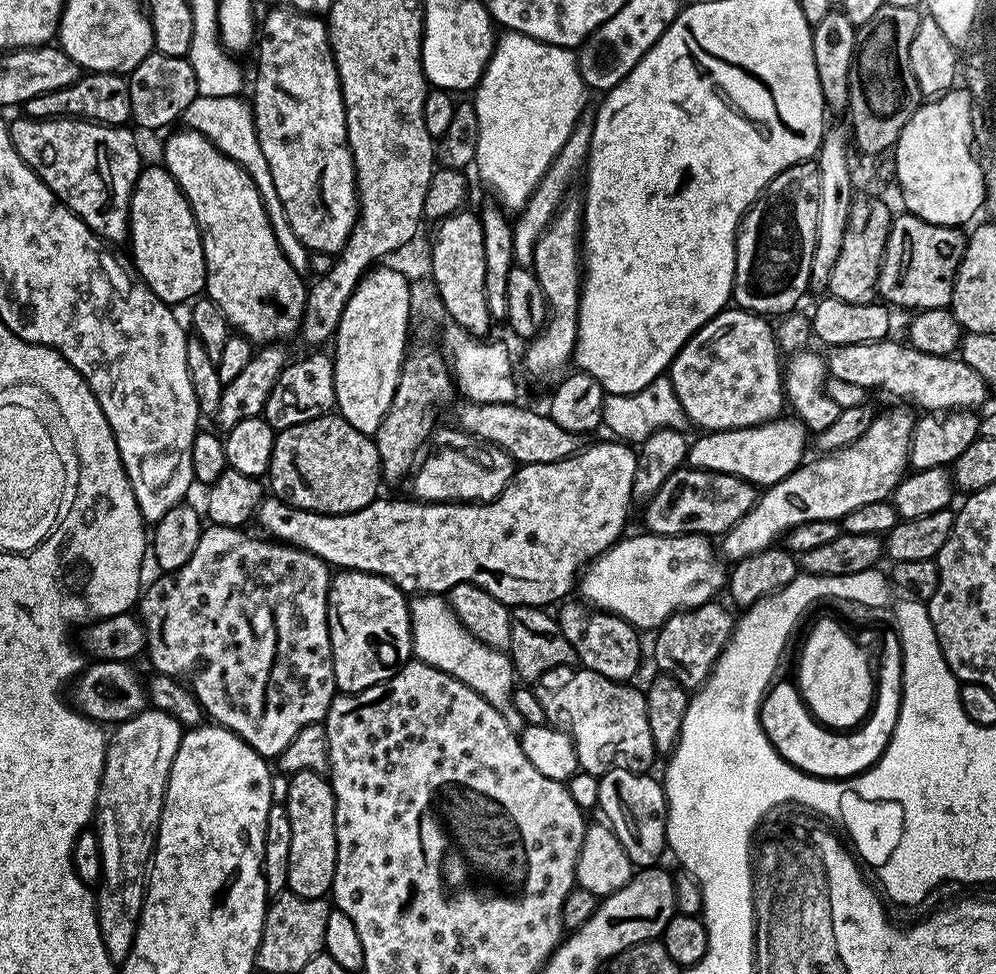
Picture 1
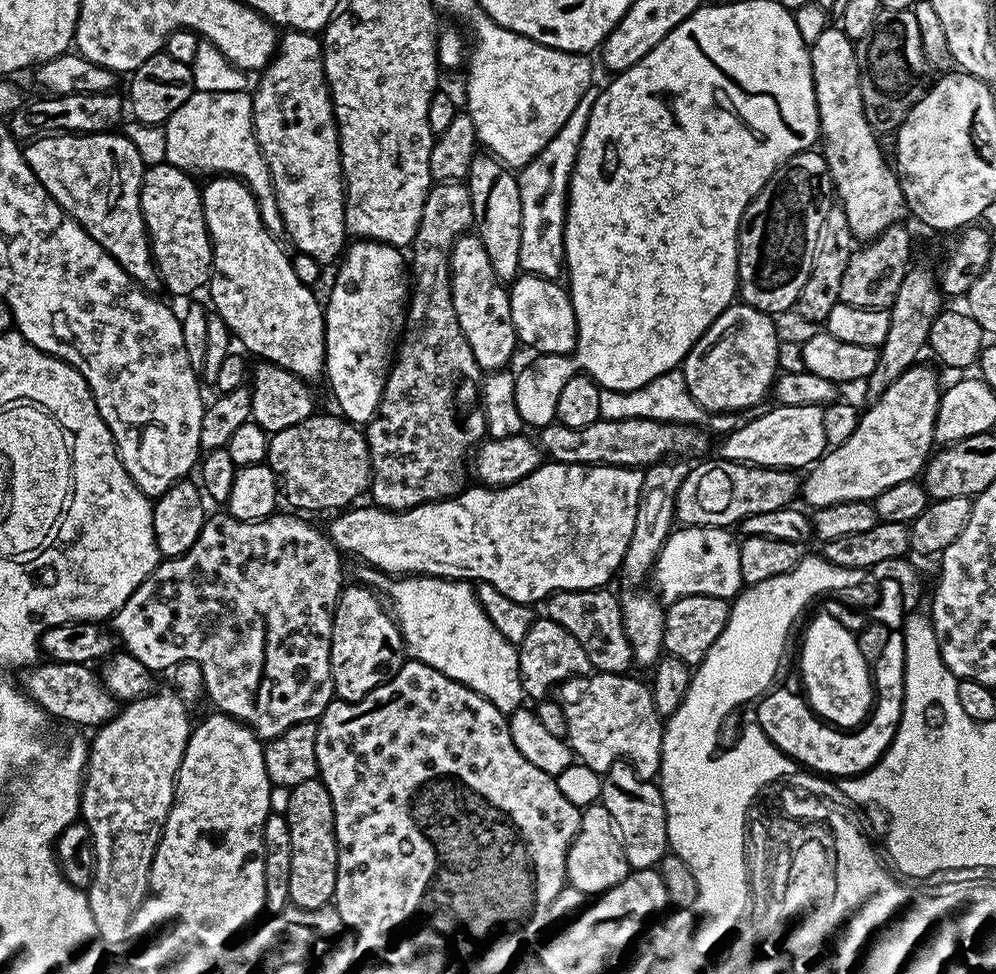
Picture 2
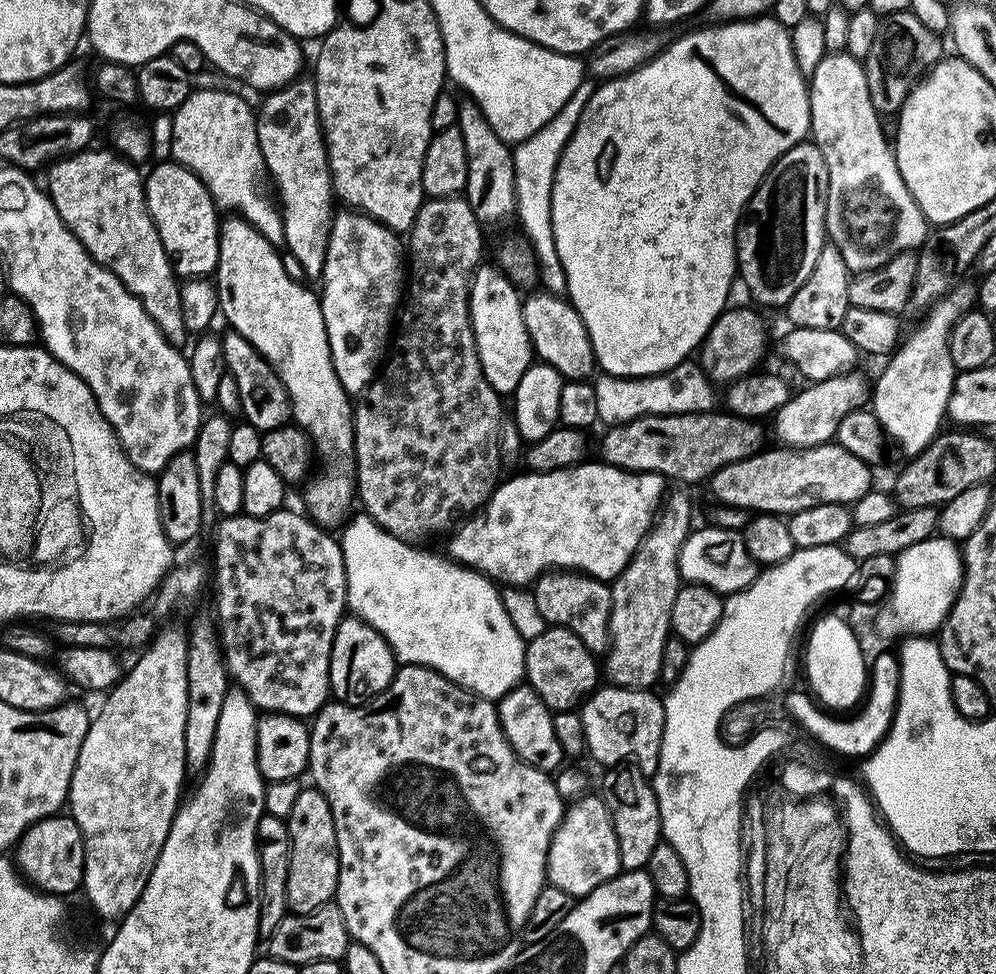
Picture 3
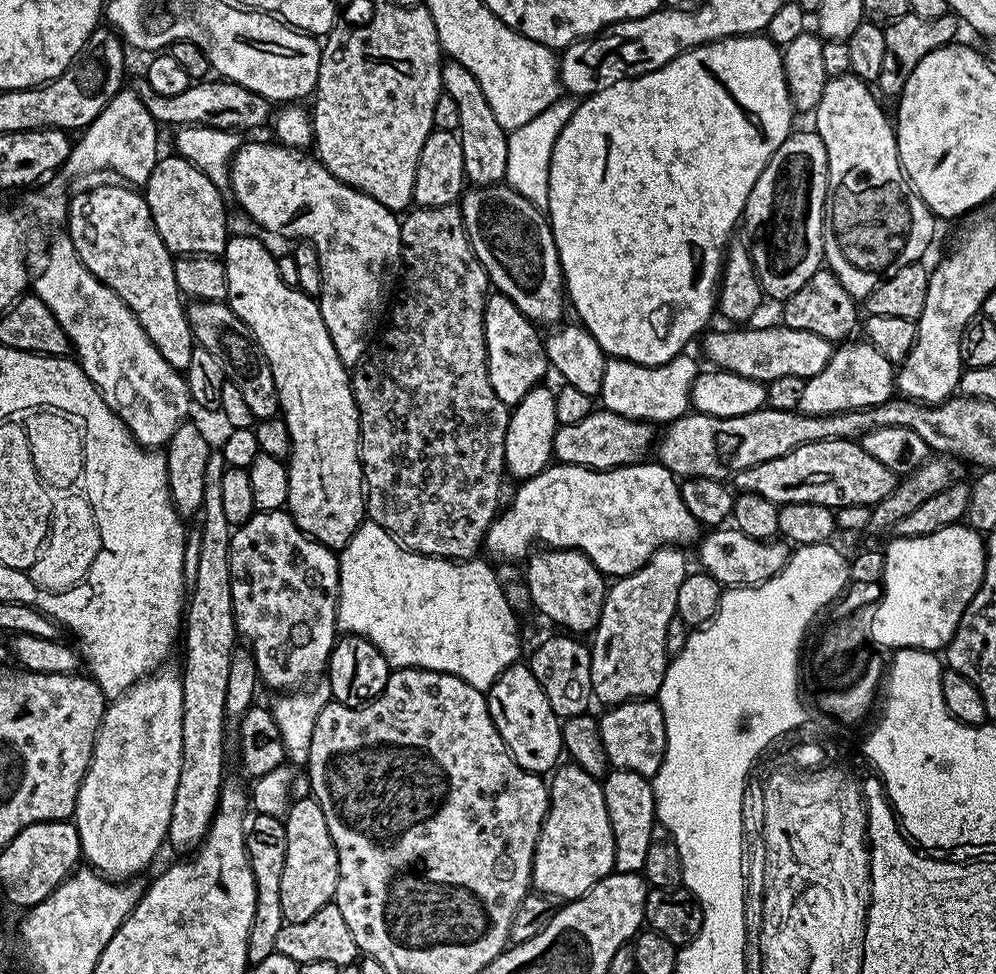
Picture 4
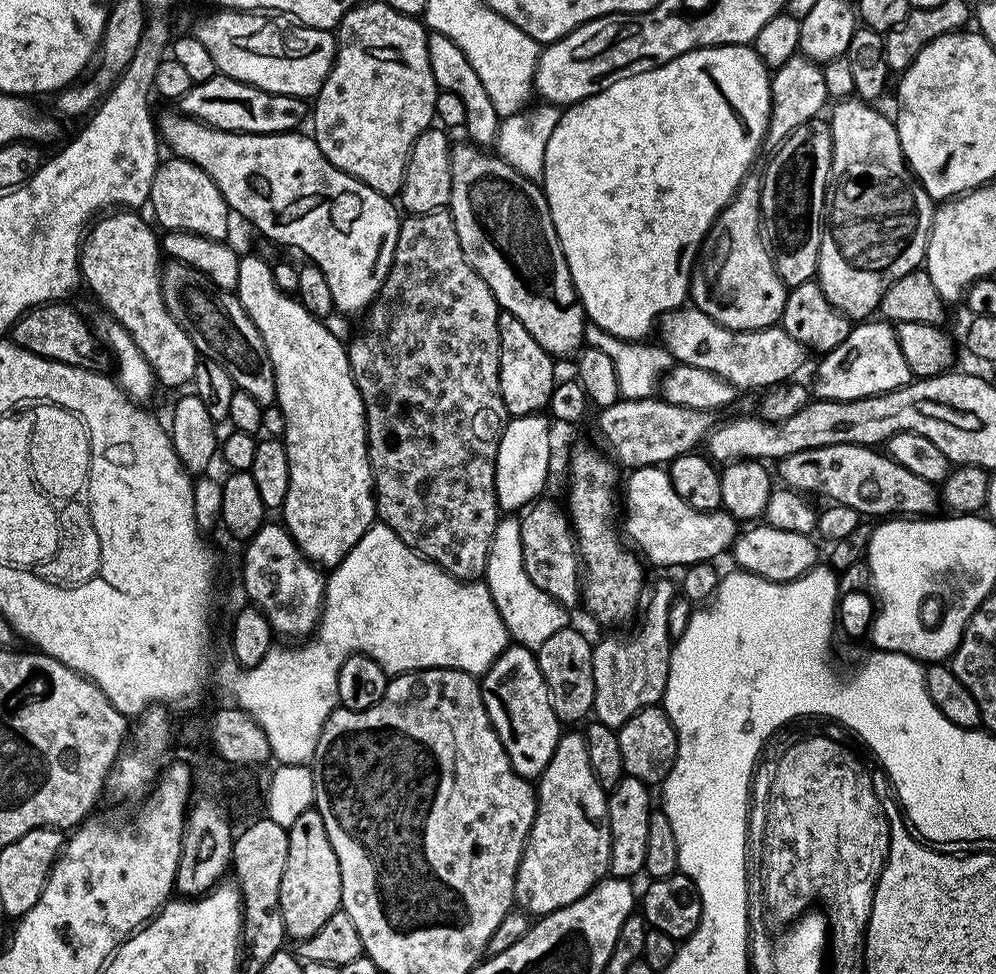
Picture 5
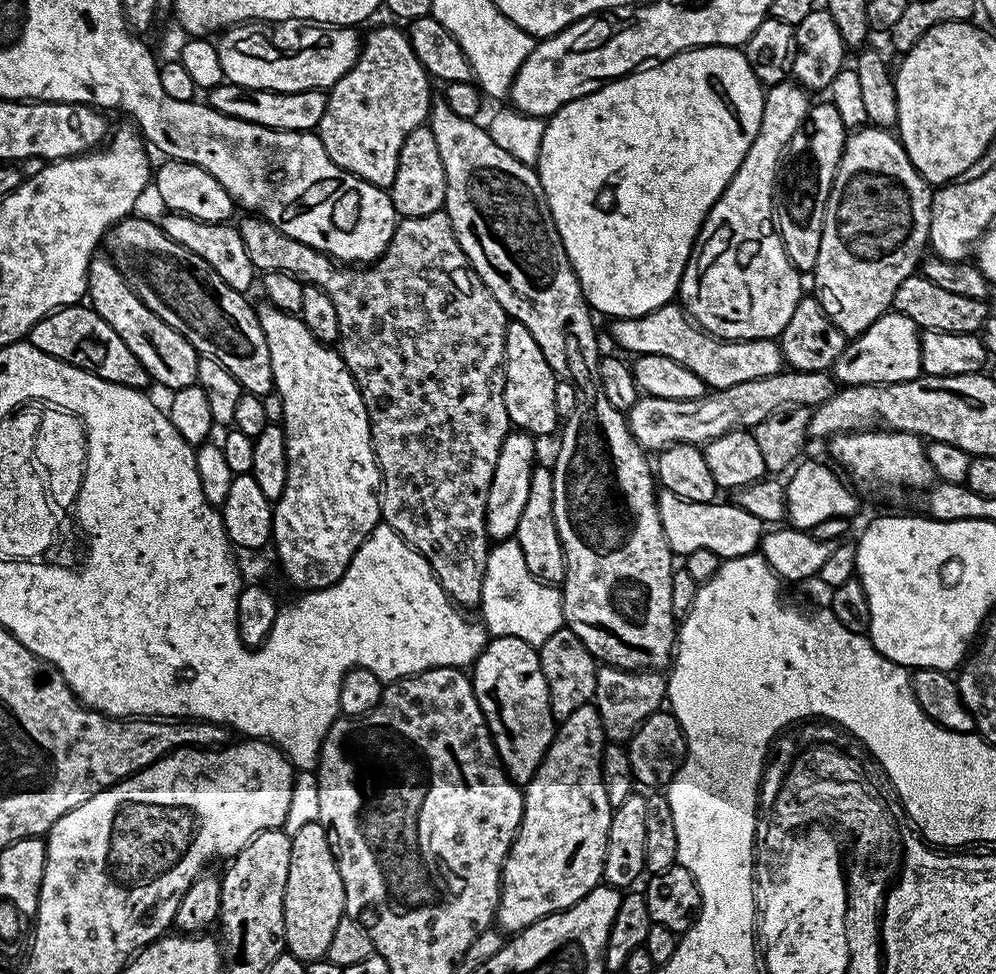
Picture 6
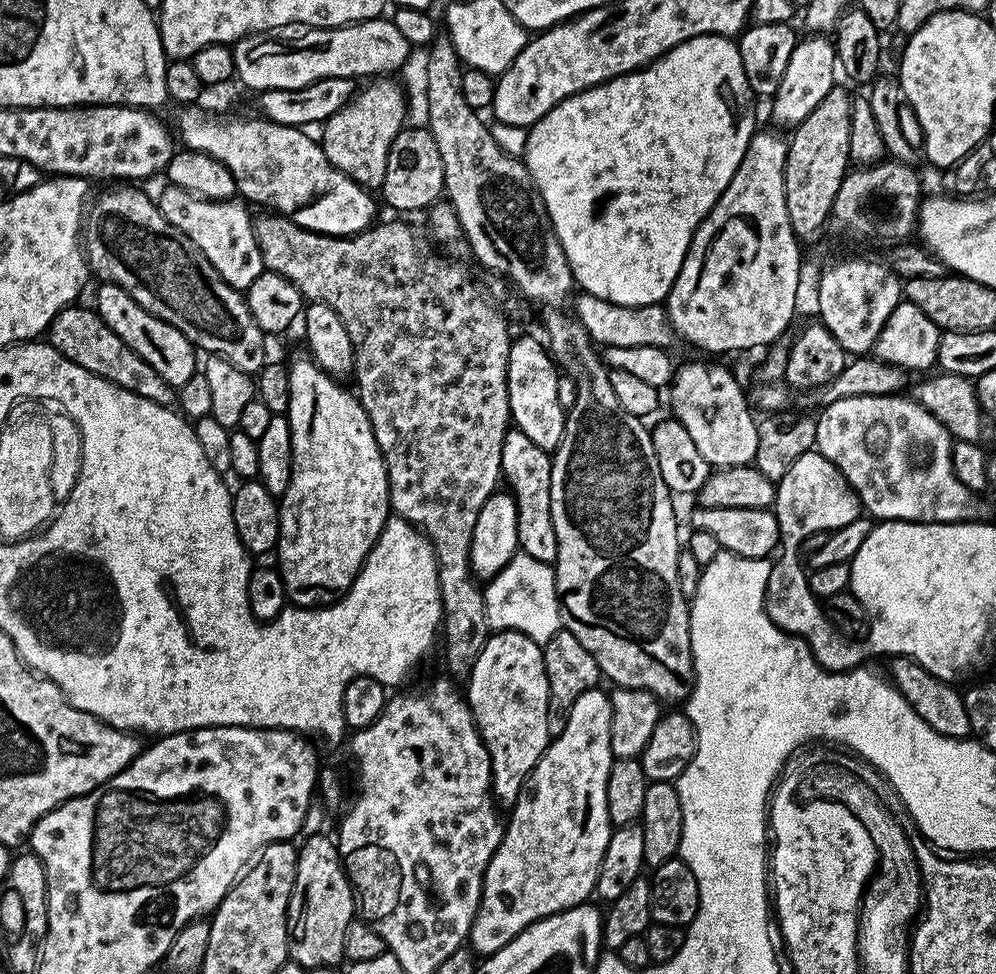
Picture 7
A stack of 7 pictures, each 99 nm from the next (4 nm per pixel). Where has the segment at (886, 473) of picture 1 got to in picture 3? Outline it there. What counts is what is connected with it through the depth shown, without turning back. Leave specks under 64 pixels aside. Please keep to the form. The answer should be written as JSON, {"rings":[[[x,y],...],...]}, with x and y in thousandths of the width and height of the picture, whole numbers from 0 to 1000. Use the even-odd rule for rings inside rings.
{"rings":[[[965,290],[960,293],[960,295],[956,296],[948,305],[945,306],[943,310],[936,313],[935,316],[931,317],[927,321],[928,330],[925,331],[924,334],[921,335],[920,339],[903,354],[903,357],[896,362],[895,366],[891,367],[890,373],[892,374],[888,378],[888,383],[885,384],[884,387],[881,388],[880,394],[878,390],[878,397],[873,402],[873,422],[878,424],[878,426],[882,429],[882,433],[884,434],[885,440],[891,449],[893,453],[900,452],[900,456],[905,460],[906,463],[909,464],[909,469],[915,470],[921,468],[926,462],[930,462],[930,458],[934,458],[934,454],[939,452],[941,448],[944,447],[946,443],[946,436],[944,434],[949,434],[951,425],[952,425],[952,414],[954,413],[954,405],[956,403],[956,397],[958,396],[958,392],[960,391],[960,387],[962,385],[960,381],[960,377],[958,376],[958,368],[954,368],[954,343],[958,339],[958,335],[961,333],[964,328],[968,324],[969,320],[973,319],[981,311],[982,308],[982,300],[979,295],[976,296],[971,290]]]}

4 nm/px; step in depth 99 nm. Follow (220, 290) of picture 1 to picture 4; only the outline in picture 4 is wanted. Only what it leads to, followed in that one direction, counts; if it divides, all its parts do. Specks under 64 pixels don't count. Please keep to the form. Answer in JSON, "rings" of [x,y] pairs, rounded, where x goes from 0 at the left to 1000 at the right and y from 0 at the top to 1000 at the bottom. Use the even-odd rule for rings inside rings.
{"rings":[[[234,241],[223,260],[229,295],[228,313],[251,339],[275,384],[275,396],[281,410],[280,426],[287,433],[293,463],[289,465],[291,507],[287,524],[311,552],[334,565],[344,565],[367,534],[365,483],[361,478],[361,426],[353,403],[350,379],[345,377],[335,351],[323,331],[320,311],[300,296],[283,290],[278,264],[253,242]]]}

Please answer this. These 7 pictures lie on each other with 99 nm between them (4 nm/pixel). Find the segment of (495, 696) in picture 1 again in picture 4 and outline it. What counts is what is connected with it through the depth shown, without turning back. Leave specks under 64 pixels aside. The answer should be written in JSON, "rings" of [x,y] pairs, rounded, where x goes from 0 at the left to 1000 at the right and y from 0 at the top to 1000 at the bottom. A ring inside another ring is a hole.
{"rings":[[[372,536],[361,539],[360,544],[351,552],[351,556],[340,568],[341,572],[341,617],[337,623],[337,643],[342,650],[351,653],[362,653],[370,657],[388,677],[395,687],[400,686],[427,686],[433,690],[451,690],[468,700],[472,704],[489,708],[512,683],[519,681],[522,674],[522,645],[518,642],[518,628],[510,621],[510,612],[498,592],[498,587],[483,573],[475,573],[465,577],[444,575],[441,571],[425,571],[413,567],[406,562],[398,551],[393,550],[384,540]]]}

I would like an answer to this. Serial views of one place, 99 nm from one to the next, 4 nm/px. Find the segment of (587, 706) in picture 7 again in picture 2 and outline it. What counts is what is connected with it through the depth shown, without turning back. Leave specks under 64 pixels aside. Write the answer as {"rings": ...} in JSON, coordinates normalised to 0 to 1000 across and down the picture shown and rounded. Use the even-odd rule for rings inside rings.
{"rings":[[[599,823],[585,831],[582,835],[582,850],[568,877],[568,903],[571,909],[588,918],[601,918],[615,912],[632,897],[627,870],[618,851],[612,832],[604,823]]]}

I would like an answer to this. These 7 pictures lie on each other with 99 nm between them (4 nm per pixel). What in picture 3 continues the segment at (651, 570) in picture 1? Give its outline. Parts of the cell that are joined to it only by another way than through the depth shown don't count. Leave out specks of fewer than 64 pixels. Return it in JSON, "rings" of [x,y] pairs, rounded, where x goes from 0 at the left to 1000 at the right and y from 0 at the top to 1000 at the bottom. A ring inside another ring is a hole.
{"rings":[[[700,541],[691,547],[681,573],[684,597],[713,602],[724,610],[743,608],[753,603],[761,590],[761,580],[749,565],[746,549],[738,542],[710,541]]]}

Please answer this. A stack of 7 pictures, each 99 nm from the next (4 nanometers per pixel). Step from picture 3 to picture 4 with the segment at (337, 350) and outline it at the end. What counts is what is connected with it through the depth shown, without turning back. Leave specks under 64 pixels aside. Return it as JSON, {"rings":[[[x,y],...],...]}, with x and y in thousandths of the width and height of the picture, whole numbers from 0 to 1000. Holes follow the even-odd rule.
{"rings":[[[280,146],[272,147],[242,147],[241,153],[233,160],[233,170],[229,175],[231,197],[237,200],[242,216],[259,233],[266,234],[277,242],[290,242],[293,248],[312,249],[313,256],[319,261],[323,281],[319,305],[323,331],[327,331],[331,351],[335,351],[335,359],[339,359],[339,368],[343,368],[345,377],[356,379],[371,360],[373,340],[377,339],[382,323],[383,329],[387,323],[388,313],[391,311],[390,299],[393,298],[394,291],[396,296],[400,287],[400,276],[404,271],[402,226],[399,219],[384,211],[384,207],[335,183],[335,179],[331,179],[331,175],[327,175],[320,163],[312,159],[305,160],[309,158],[287,152]]]}

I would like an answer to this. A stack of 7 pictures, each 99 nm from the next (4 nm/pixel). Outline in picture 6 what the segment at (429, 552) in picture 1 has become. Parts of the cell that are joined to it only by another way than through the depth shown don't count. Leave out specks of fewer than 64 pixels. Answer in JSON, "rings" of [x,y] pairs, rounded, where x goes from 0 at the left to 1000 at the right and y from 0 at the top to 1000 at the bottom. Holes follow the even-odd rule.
{"rings":[[[676,505],[662,506],[661,524],[665,532],[665,544],[680,572],[692,571],[697,565],[717,565],[717,569],[728,576],[756,570],[762,564],[769,539],[757,532],[757,528],[749,528],[749,524],[742,522],[738,515],[723,516],[693,515],[681,511]]]}

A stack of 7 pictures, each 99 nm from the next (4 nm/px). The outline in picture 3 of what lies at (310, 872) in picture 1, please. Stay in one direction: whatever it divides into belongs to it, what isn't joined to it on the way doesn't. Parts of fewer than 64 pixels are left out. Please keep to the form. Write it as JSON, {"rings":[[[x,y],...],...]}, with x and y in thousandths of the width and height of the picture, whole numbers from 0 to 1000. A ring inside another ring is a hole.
{"rings":[[[308,807],[293,821],[293,826],[287,833],[287,845],[293,872],[291,873],[291,901],[287,901],[287,922],[289,931],[294,937],[314,936],[319,930],[330,927],[336,921],[339,910],[339,897],[341,896],[341,874],[339,873],[339,860],[335,852],[335,836],[331,836],[331,823],[317,810],[316,807]]]}

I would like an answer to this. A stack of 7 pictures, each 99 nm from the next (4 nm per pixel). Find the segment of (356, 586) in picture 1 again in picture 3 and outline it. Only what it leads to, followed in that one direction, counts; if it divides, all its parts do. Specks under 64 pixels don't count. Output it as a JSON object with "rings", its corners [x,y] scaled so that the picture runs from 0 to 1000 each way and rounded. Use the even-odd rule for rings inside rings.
{"rings":[[[346,631],[335,651],[335,663],[331,667],[331,710],[343,723],[367,723],[388,708],[398,694],[400,679],[394,664],[360,632]]]}

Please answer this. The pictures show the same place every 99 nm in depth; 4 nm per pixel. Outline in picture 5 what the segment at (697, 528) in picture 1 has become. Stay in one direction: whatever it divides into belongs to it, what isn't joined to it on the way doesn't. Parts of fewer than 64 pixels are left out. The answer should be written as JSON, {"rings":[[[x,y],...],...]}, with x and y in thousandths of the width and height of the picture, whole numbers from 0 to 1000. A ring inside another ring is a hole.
{"rings":[[[866,456],[805,462],[782,473],[781,480],[787,492],[784,493],[786,500],[808,507],[820,505],[828,509],[828,514],[857,520],[857,524],[861,524],[867,532],[896,532],[901,528],[912,532],[932,532],[946,513],[941,498],[930,495],[930,491],[922,491],[922,487],[914,487],[914,483],[902,478],[887,463]]]}

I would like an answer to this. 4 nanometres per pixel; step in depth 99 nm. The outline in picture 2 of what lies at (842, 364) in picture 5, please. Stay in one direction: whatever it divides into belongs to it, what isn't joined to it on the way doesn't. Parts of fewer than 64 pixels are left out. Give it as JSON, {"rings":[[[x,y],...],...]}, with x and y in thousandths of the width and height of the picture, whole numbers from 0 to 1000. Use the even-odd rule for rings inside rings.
{"rings":[[[822,415],[817,417],[775,417],[772,423],[759,427],[756,431],[748,430],[743,438],[730,445],[723,452],[724,472],[739,472],[743,476],[756,476],[766,480],[785,480],[788,483],[807,483],[819,475],[829,463],[827,454],[827,419]]]}

